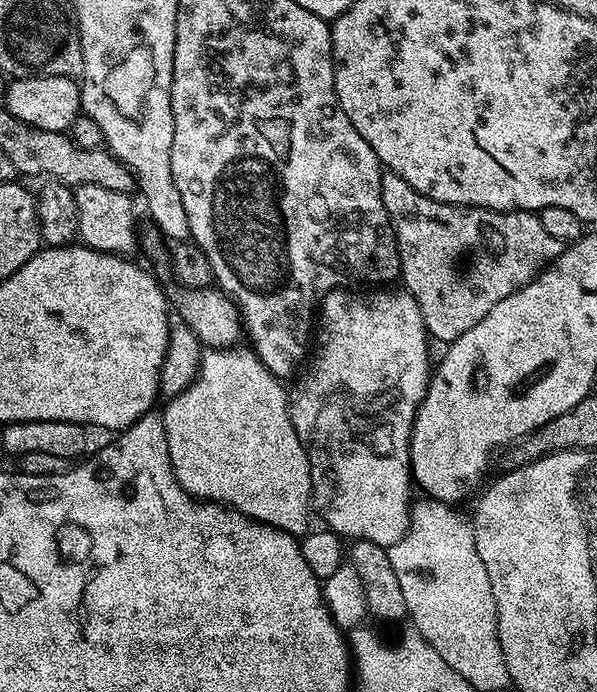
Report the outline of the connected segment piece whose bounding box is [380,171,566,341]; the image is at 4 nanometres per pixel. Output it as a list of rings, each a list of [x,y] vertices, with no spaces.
[[[389,171],[381,175],[380,189],[382,190],[382,206],[386,206],[386,214],[392,222],[392,233],[396,236],[396,245],[400,255],[399,279],[404,280],[403,287],[414,298],[414,302],[418,302],[418,310],[422,310],[426,330],[429,337],[434,340],[453,341],[462,338],[462,334],[466,334],[466,330],[472,329],[473,326],[478,326],[478,322],[482,322],[482,318],[486,318],[486,314],[490,314],[490,310],[494,310],[494,306],[498,306],[502,298],[510,298],[510,294],[522,290],[535,276],[539,276],[552,261],[562,255],[566,247],[562,242],[558,242],[558,238],[550,238],[550,234],[546,234],[540,217],[535,212],[495,212],[489,208],[467,208],[464,204],[443,204],[434,198],[426,198],[418,194],[402,178],[398,178],[398,174]]]

